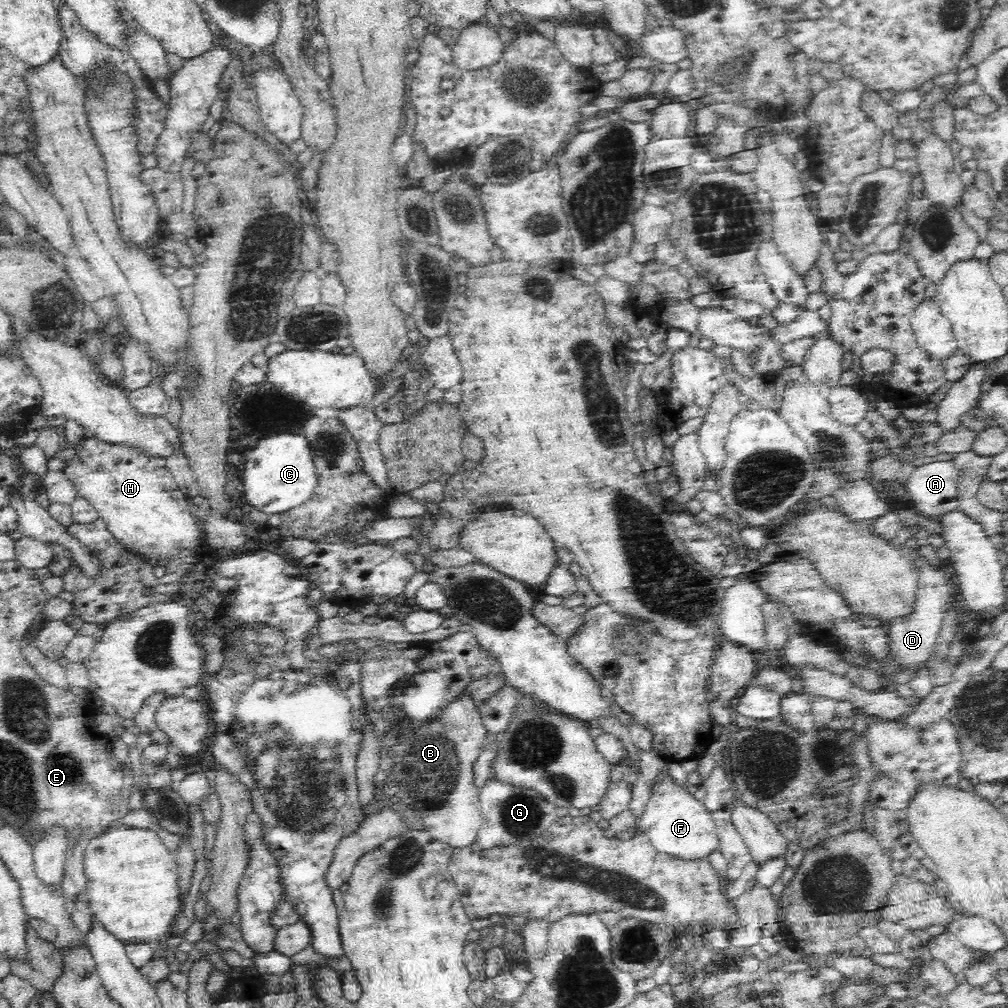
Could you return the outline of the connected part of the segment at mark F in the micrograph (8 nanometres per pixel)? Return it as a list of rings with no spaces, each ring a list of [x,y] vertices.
[[[667,771],[656,774],[645,812],[638,820],[637,830],[644,833],[658,851],[682,859],[708,857],[719,848],[716,824],[701,800],[696,800],[686,785],[676,784]]]

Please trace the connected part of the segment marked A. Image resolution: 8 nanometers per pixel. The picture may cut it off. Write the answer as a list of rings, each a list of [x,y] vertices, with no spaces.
[[[934,461],[917,466],[905,481],[904,488],[914,502],[912,506],[914,512],[924,517],[936,518],[950,509],[958,509],[956,500],[958,481],[959,472],[950,461]]]

